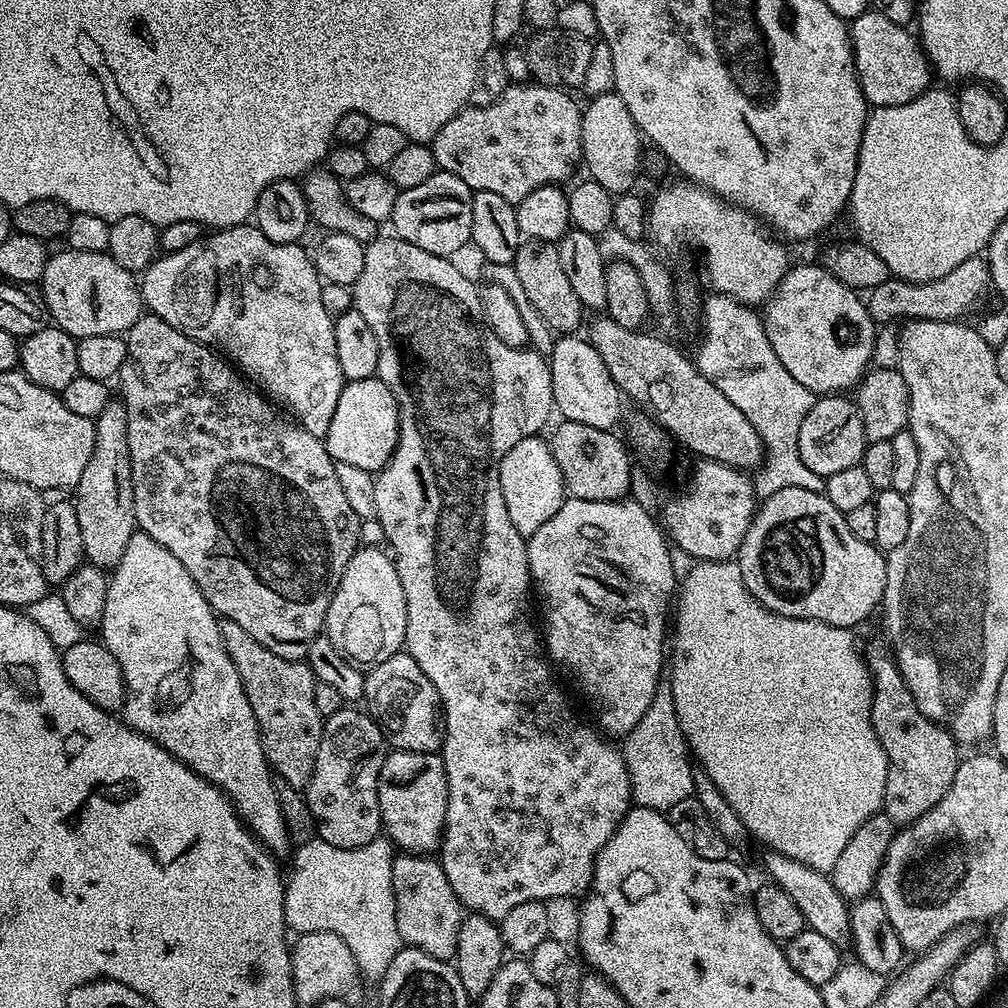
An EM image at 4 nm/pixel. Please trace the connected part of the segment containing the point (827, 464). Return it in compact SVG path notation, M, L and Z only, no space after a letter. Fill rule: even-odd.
M824 394L810 406L810 414L802 418L802 426L798 426L798 454L814 474L825 477L838 474L838 470L846 470L859 464L864 457L864 448L870 443L864 436L862 416L855 399L844 394Z

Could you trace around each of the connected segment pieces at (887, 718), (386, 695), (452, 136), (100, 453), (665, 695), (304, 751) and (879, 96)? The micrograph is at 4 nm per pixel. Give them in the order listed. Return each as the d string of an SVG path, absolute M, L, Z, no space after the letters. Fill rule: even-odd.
M887 647L872 648L866 652L868 673L872 676L872 725L874 734L878 734L878 742L882 742L882 750L886 750L888 759L888 773L886 774L886 790L884 791L884 811L893 824L903 826L912 824L926 810L938 806L942 802L942 794L950 790L950 782L954 782L956 767L961 762L961 757L956 756L958 745L956 740L940 724L935 724L922 710L918 710L918 702L910 694L906 682L896 665L896 659L892 657Z
M407 650L395 652L386 662L375 665L364 678L366 711L382 730L389 749L401 752L439 753L442 748L442 709L440 695L434 690L430 678L422 674L418 662Z
M516 84L513 88L508 88L493 104L484 104L481 108L472 108L473 106L465 106L458 114L454 114L454 118L450 118L450 122L446 122L446 126L442 126L442 130L438 130L438 134L432 141L430 147L436 166L439 171L449 172L458 178L462 178L462 182L466 182L466 186L470 186L473 192L489 192L490 194L498 194L501 198L506 198L511 204L519 204L521 200L526 198L526 194L530 194L534 190L538 190L547 184L559 185L560 180L564 180L578 166L578 153L581 151L580 140L580 122L582 108L571 100L569 93L564 90L536 90L540 92L528 92L528 88L524 84ZM548 136L553 136L560 143L560 152L540 152L540 144L544 144L548 140Z
M119 398L109 399L106 410L96 416L94 450L90 450L90 462L86 462L82 478L78 478L74 495L85 561L105 570L115 568L122 554L126 554L126 542L130 542L132 535L138 531L134 514L128 423L124 402Z
M661 679L650 706L646 706L646 714L642 714L638 726L634 726L634 730L623 737L622 751L632 787L632 804L635 807L667 813L678 806L678 802L693 795L694 760L688 751L678 714L674 710L671 679Z
M221 619L220 637L226 654L230 654L230 662L234 662L238 670L238 678L242 678L250 710L254 710L269 768L283 783L307 789L314 774L325 721L314 703L314 690L318 683L316 675L304 660L278 658L278 654L266 650L266 646L250 638L238 622Z
M869 10L858 18L850 21L850 35L852 37L852 57L856 63L858 82L862 86L862 94L868 99L872 108L886 106L902 106L922 93L928 91L934 80L934 73L929 65L928 57L920 46L915 35L908 33L909 29L898 22L890 22L881 12Z

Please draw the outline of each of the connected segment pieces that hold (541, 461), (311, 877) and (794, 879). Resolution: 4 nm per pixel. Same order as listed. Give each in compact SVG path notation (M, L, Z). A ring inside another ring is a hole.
M534 435L518 442L500 463L500 485L502 498L506 498L506 511L510 514L510 522L514 522L514 530L525 538L534 535L538 526L550 522L566 499L562 470L558 470L558 462L554 462L549 441L540 439L539 435Z
M317 838L295 851L291 853L292 873L287 873L284 890L285 925L296 934L338 934L350 946L361 977L378 982L402 947L392 885L392 841L377 838L361 848L339 848Z
M768 850L763 854L764 868L768 871L767 879L786 890L786 894L798 902L798 910L802 910L805 925L825 938L830 938L830 942L838 946L844 946L844 943L847 945L852 934L848 917L850 904L838 894L838 890L834 890L831 875L814 870L794 858L786 858L786 854L781 852Z

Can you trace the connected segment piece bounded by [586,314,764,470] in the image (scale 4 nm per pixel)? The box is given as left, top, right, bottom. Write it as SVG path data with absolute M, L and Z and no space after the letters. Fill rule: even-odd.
M606 314L590 320L586 339L601 355L610 378L621 393L627 399L629 396L641 413L651 416L679 447L681 444L689 448L693 457L728 464L731 468L755 470L760 467L764 458L760 430L750 426L750 418L746 418L710 378L698 371L689 353L687 356L660 336L651 336L648 330L618 326L618 322Z

